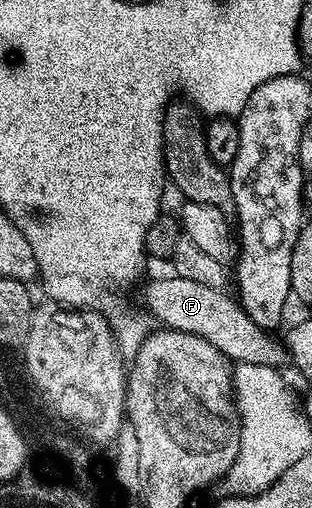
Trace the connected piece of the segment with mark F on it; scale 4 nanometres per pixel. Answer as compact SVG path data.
M174 274L169 278L150 281L144 288L144 302L149 315L156 316L163 327L202 336L233 363L244 362L279 369L289 359L285 343L281 339L276 340L271 331L264 330L254 320L250 320L240 302L233 295L228 295L225 289L209 288L206 284L195 283L194 280Z

